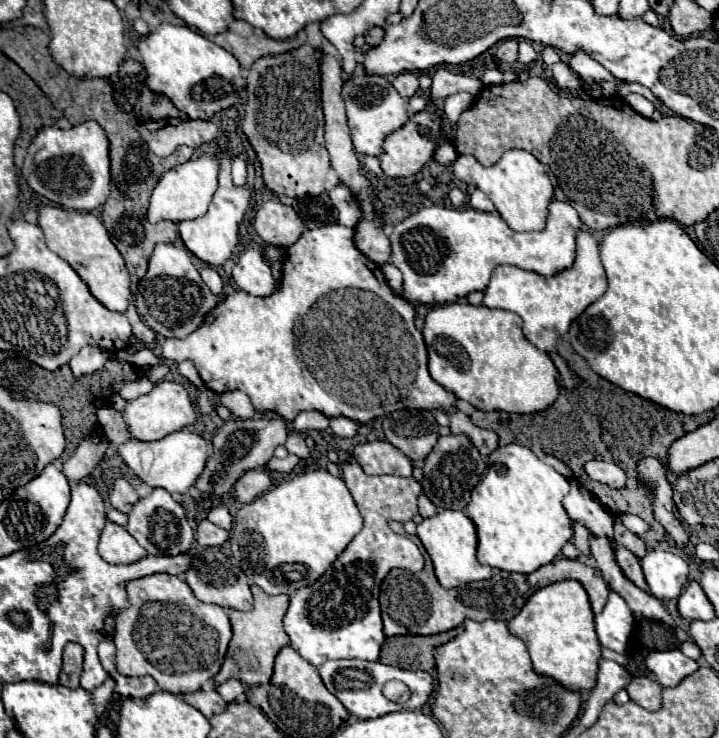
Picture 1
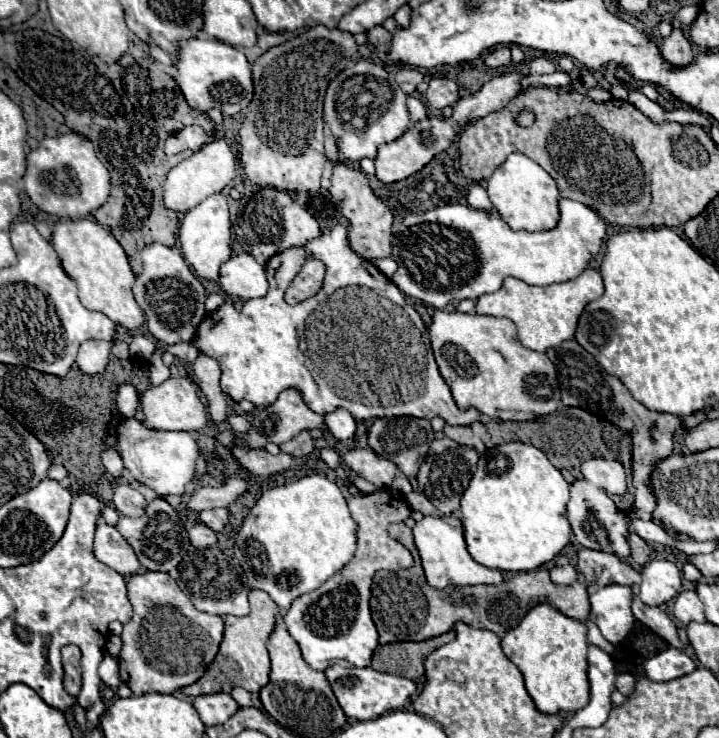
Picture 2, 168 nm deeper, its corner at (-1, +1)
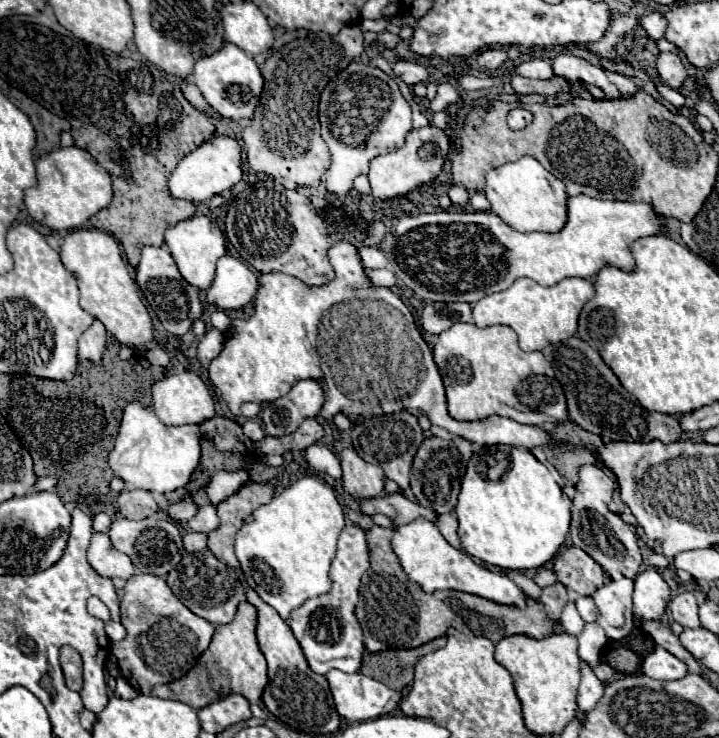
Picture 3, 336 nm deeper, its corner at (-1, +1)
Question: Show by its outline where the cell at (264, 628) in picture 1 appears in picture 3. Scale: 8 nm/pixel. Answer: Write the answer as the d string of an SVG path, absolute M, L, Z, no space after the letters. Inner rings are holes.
M247 600L239 604L237 616L225 626L217 626L211 646L201 654L197 664L181 680L153 688L153 694L167 700L185 702L191 708L203 708L227 694L241 694L251 702L259 702L263 688L267 686L267 662L257 646L257 608Z

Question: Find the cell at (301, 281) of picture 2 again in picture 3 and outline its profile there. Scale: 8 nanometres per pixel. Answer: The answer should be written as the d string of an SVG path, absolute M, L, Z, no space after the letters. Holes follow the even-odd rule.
M271 178L255 182L237 194L225 218L225 232L241 258L257 272L285 272L307 286L323 286L333 280L333 268L327 258L331 246L325 222L309 198L275 184Z

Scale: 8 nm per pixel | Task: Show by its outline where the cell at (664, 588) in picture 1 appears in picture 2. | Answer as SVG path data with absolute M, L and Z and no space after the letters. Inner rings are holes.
M651 560L649 564L643 566L641 570L641 586L639 586L639 598L645 606L661 606L665 602L669 602L671 598L675 598L681 590L681 570L667 560Z

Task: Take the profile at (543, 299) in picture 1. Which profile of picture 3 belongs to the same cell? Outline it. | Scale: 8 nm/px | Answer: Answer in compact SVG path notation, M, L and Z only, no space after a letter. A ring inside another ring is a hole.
M519 278L507 290L497 294L487 294L479 302L475 302L473 318L479 328L491 324L511 326L519 336L521 350L533 352L575 336L581 308L591 298L593 298L593 284L587 278L565 278L551 288L539 286L529 278Z

